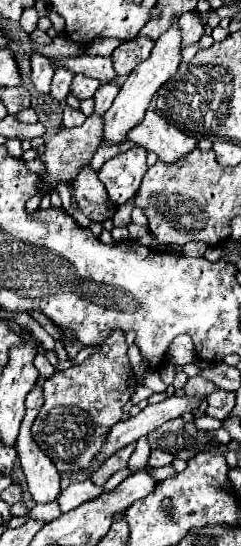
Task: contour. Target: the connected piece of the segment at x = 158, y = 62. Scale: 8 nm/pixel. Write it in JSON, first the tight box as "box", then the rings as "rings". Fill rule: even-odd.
{"box":[103,22,181,142],"rings":[[[177,22],[155,42],[151,56],[141,62],[123,82],[117,98],[113,100],[111,108],[105,112],[105,130],[103,130],[103,138],[109,142],[123,142],[127,132],[143,118],[145,110],[149,108],[149,102],[153,98],[153,94],[177,72],[181,62],[181,32],[177,30]]]}

